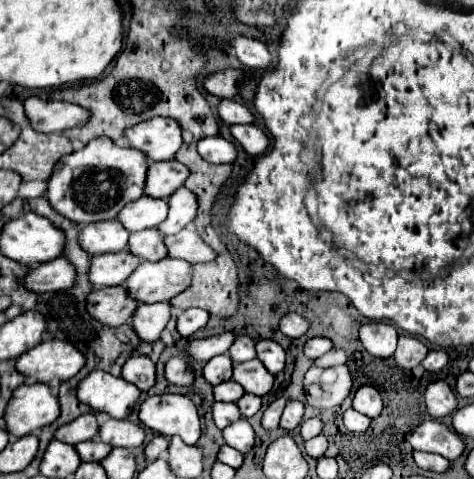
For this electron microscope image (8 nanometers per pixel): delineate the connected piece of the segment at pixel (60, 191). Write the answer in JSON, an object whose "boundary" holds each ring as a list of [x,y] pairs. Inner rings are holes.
{"boundary":[[[110,137],[92,139],[84,149],[64,155],[48,179],[48,201],[74,223],[116,219],[120,209],[144,195],[148,157],[132,147],[118,147]]]}

